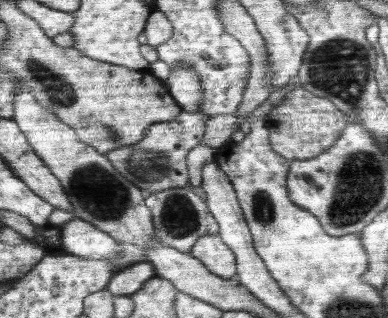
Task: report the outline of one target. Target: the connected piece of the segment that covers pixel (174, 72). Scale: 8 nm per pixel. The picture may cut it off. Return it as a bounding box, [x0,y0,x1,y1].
[166,64,204,114]

